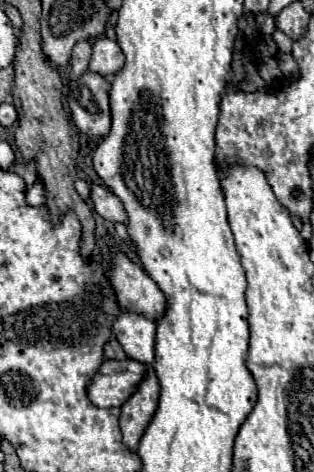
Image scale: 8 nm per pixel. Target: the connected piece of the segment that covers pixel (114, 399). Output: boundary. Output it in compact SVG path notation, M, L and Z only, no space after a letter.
M106 359L88 385L88 397L98 407L120 407L138 389L144 375L146 365L140 361Z

